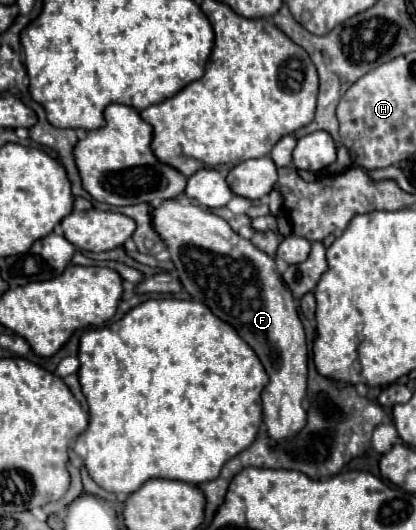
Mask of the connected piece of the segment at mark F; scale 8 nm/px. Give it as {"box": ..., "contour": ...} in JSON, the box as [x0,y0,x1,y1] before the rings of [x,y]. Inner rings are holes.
{"box":[151,197,307,439],"contour":[[[175,197],[153,207],[151,223],[167,245],[183,289],[229,323],[263,363],[269,375],[269,383],[261,393],[269,435],[283,439],[297,433],[307,419],[303,409],[307,393],[307,341],[295,297],[285,287],[275,259],[259,251],[249,239],[239,237],[219,215],[199,205],[183,205]]]}

